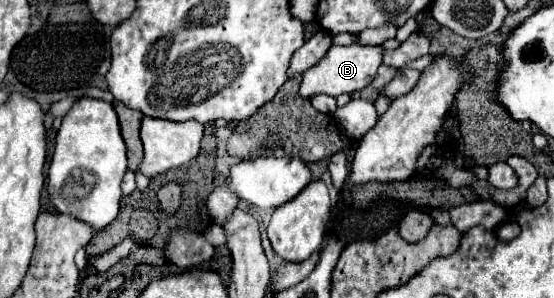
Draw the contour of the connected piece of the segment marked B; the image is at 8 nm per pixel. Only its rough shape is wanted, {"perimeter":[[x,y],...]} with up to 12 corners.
{"perimeter":[[333,45],[303,73],[299,95],[361,91],[383,47]]}

